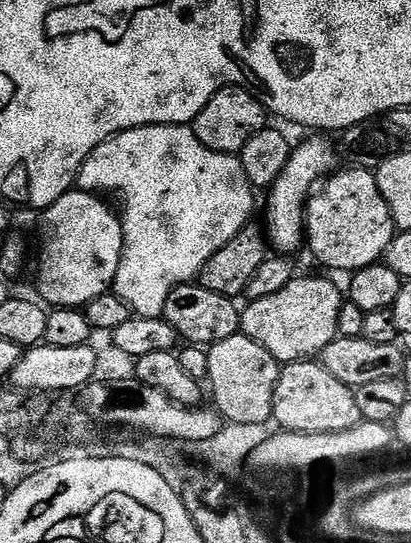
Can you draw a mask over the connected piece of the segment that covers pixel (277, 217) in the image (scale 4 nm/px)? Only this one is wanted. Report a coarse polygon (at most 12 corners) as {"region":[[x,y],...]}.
{"region":[[336,146],[293,147],[266,198],[264,233],[279,255],[304,246],[306,204],[335,173]]}

